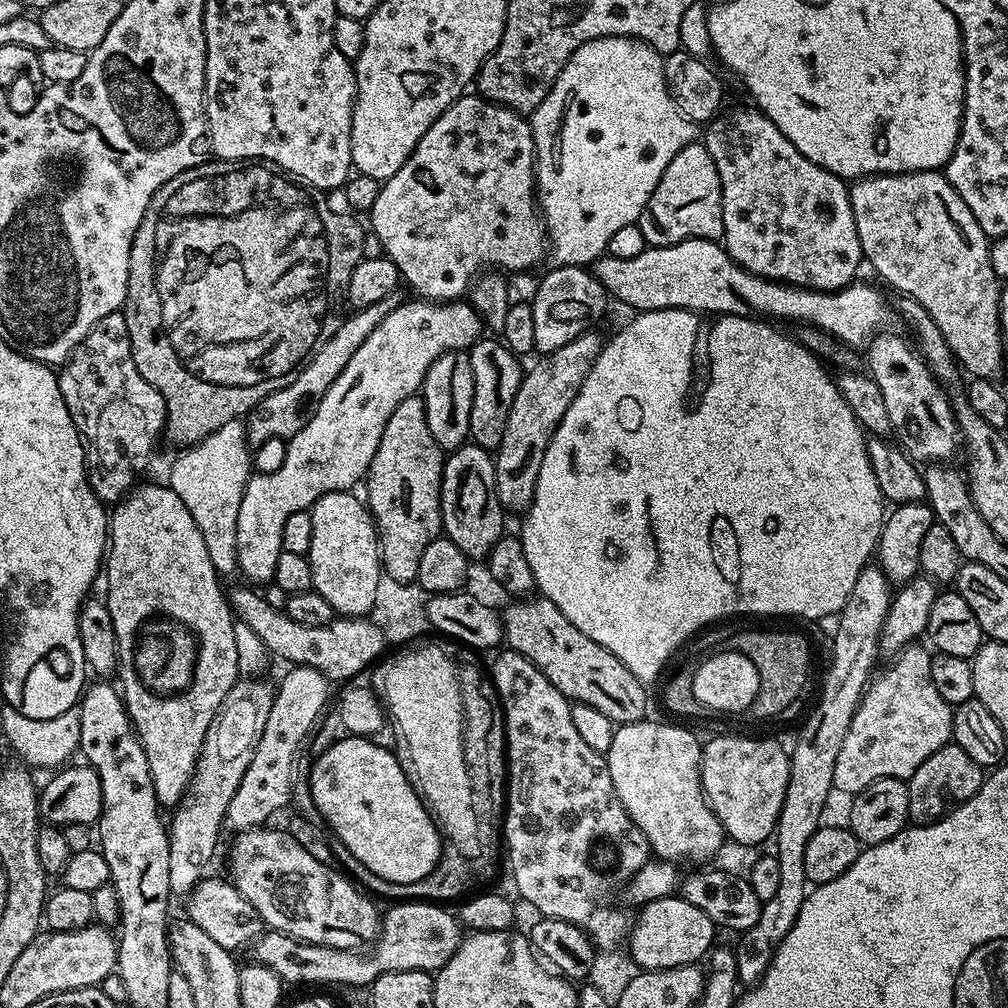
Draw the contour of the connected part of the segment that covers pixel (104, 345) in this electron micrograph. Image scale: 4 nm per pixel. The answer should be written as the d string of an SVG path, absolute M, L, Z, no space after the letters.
M123 311L111 312L106 314L106 318L102 318L97 322L94 327L90 330L90 334L86 334L86 338L82 338L82 342L78 342L78 346L74 349L73 352L68 356L66 363L59 369L58 379L60 381L60 389L62 390L62 402L66 402L66 410L70 410L70 418L74 418L74 426L80 431L80 438L84 442L84 447L86 449L86 464L88 469L88 481L90 486L94 490L94 494L98 497L99 500L104 501L105 505L115 506L132 491L133 488L137 487L140 475L144 472L144 467L148 464L148 459L152 456L152 451L156 448L156 443L159 442L160 436L162 440L162 433L164 432L164 423L166 422L166 402L162 398L162 394L158 394L158 390L154 390L154 386L150 386L150 382L146 382L146 378L142 378L142 374L138 374L138 366L134 366L134 354L132 353L132 347L130 346L130 330L126 330L126 318L124 317Z

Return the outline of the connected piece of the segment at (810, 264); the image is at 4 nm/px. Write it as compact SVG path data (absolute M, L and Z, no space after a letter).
M752 106L747 107L715 115L703 129L705 132L702 132L704 148L710 154L710 158L714 158L714 166L718 166L718 178L722 190L722 218L724 219L722 244L728 250L728 257L738 266L745 268L747 272L753 272L763 280L777 280L779 284L793 284L795 288L813 288L815 292L836 292L839 288L853 283L857 279L856 271L864 260L864 251L858 242L858 226L854 226L854 210L850 206L848 197L849 185L830 170L810 162L810 158L802 155L794 146L794 142L790 142L790 138L786 138L786 134L782 134L782 130L778 130L778 126L774 126L774 122L770 122L770 118L763 112Z

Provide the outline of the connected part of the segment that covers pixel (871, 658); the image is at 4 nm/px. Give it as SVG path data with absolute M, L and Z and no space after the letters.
M869 562L860 569L858 582L850 586L850 594L839 605L836 620L836 633L832 636L832 661L820 688L820 701L808 716L808 721L796 736L796 745L790 748L788 765L788 785L782 810L778 814L774 841L774 854L778 858L778 891L774 898L763 901L758 914L758 922L750 930L739 933L736 954L736 978L741 985L755 986L766 974L782 938L790 932L790 926L802 910L802 902L809 894L810 885L806 878L806 842L822 826L824 807L828 795L833 795L832 779L834 762L838 762L838 750L842 750L842 738L850 730L850 722L856 713L864 689L868 687L877 667L880 631L886 622L886 614L892 605L894 585L875 563Z

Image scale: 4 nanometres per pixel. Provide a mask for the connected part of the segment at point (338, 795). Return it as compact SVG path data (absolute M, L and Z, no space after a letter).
M348 736L334 742L315 757L316 765L310 768L308 785L312 787L314 806L320 812L321 821L332 827L333 834L344 843L352 860L362 862L366 870L386 882L411 886L436 872L442 851L442 833L406 768L404 773L399 758L376 742L367 736Z

